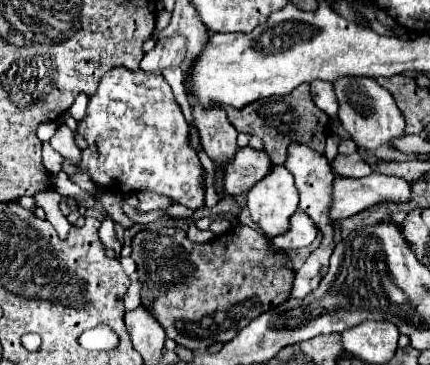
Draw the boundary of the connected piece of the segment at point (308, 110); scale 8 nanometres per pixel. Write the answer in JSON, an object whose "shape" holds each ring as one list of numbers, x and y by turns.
{"shape":[[299,85,293,89,293,93,285,97,271,97,253,105,245,105,245,109,225,109,231,125,237,131,257,135,263,139,263,149,269,155,273,163,283,163,287,155,287,145,289,141,301,141,315,151,323,153,325,149,325,139,329,135,329,117,313,105,313,99,309,97,309,85]]}

